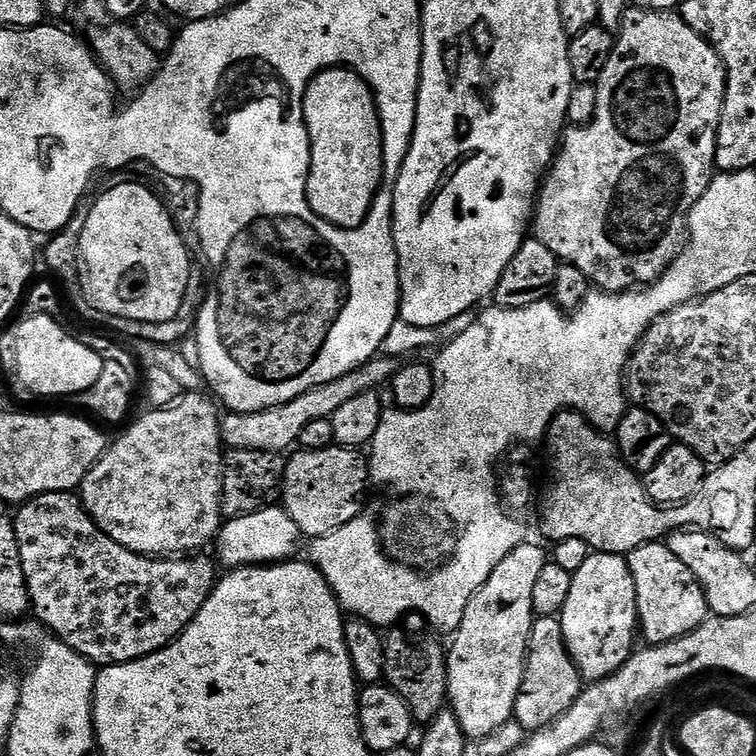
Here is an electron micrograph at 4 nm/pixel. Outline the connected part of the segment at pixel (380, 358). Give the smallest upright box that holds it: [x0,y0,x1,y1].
[220,354,402,453]

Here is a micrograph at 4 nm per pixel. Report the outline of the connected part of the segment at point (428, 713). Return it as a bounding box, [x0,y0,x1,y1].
[383,614,448,726]

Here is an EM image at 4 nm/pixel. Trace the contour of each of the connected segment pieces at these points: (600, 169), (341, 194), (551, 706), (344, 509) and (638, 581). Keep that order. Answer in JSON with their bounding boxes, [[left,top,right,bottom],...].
[[534,7,726,294],[304,66,384,228],[512,616,582,733],[282,446,370,537],[626,543,709,645]]

